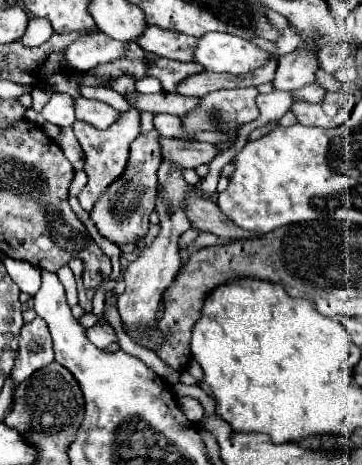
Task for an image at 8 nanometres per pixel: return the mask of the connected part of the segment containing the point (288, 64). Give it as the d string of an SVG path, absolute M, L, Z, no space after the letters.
M299 46L295 52L279 58L279 66L275 70L275 78L271 84L275 86L275 90L285 90L285 92L299 90L315 82L317 68L319 66L315 52L309 52L305 46Z

